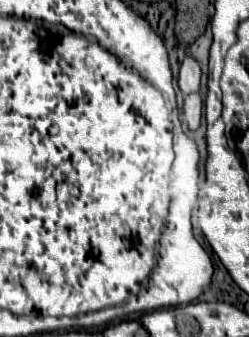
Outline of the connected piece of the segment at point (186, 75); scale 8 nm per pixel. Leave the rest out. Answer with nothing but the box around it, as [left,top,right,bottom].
[178,58,200,96]

